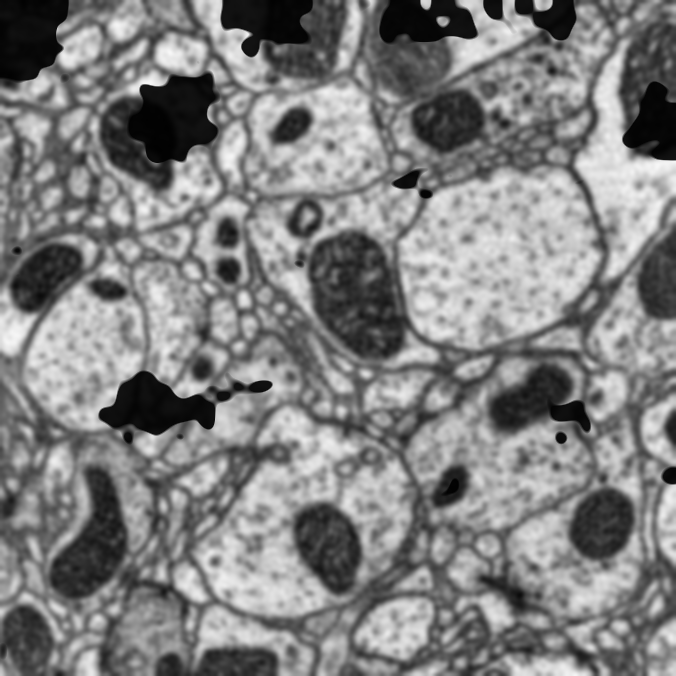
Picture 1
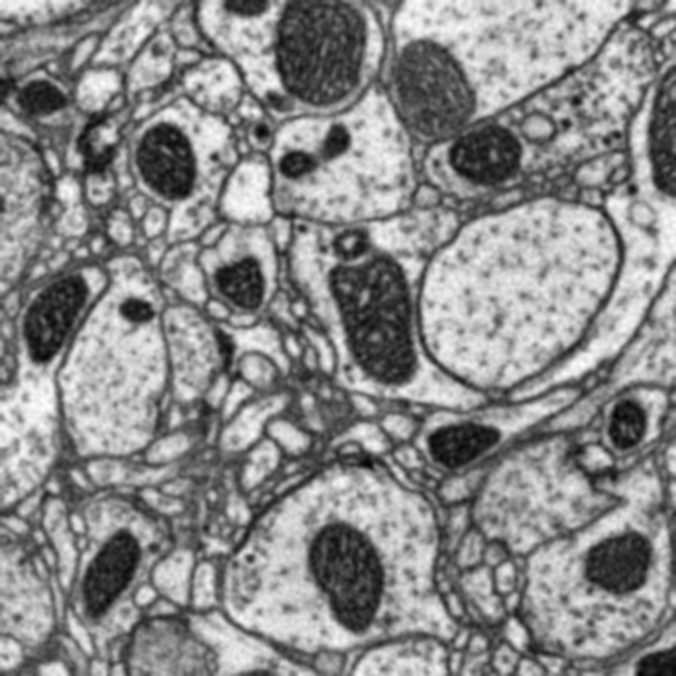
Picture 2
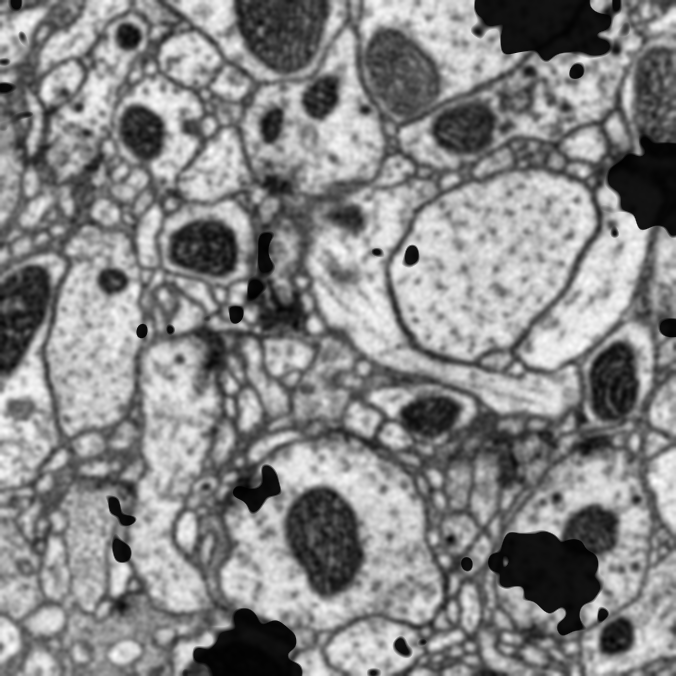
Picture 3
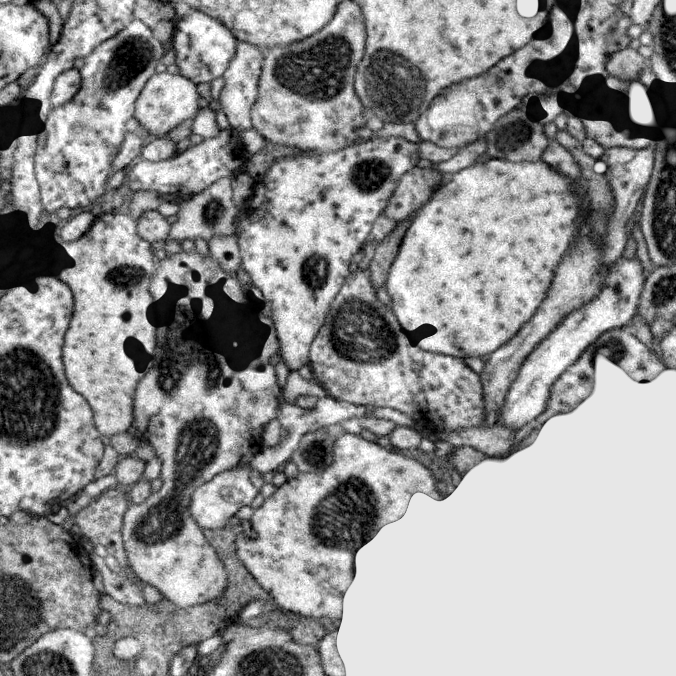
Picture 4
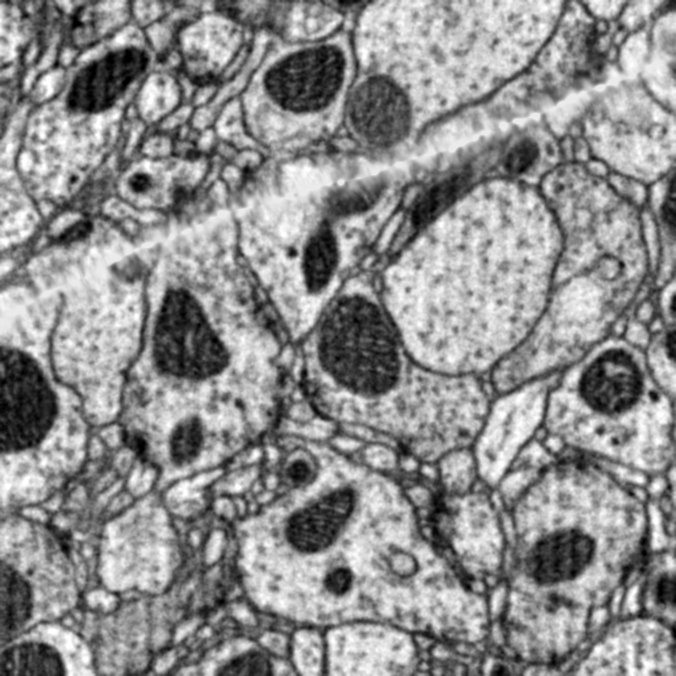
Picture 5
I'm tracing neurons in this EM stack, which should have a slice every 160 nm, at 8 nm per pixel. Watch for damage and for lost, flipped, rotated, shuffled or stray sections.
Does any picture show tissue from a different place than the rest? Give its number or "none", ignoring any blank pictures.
none

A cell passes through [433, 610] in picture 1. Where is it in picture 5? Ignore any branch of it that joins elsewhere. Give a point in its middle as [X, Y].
[367, 661]

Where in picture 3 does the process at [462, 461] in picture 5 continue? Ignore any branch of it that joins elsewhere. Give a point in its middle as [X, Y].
[459, 532]

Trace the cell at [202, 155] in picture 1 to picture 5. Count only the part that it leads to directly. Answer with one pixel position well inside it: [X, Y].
[161, 95]

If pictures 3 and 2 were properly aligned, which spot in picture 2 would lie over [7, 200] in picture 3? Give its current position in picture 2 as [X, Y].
[33, 225]

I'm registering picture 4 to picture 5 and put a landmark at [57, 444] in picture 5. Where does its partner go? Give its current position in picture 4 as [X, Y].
[72, 452]

